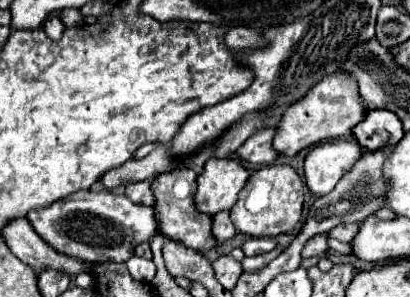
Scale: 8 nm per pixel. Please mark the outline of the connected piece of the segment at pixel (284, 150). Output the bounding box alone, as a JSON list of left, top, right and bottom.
[272,72,366,156]

